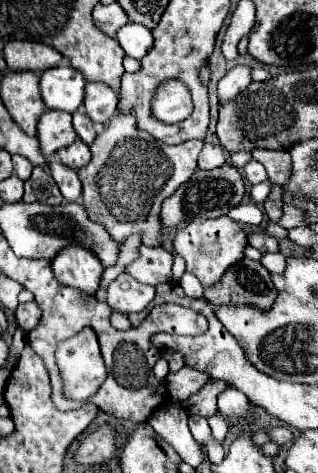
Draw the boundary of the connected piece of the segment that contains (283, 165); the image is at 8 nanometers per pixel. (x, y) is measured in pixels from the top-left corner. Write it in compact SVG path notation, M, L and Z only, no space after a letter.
M253 150L253 158L261 162L273 184L283 186L291 174L291 156L287 150Z

